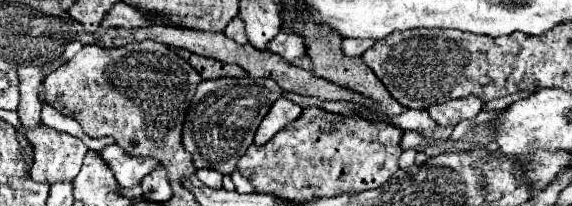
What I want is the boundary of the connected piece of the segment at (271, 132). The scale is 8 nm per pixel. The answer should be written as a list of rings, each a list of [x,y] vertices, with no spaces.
[[[286,97],[276,99],[276,103],[270,107],[266,119],[262,119],[262,123],[260,123],[258,131],[256,131],[254,143],[260,145],[260,143],[270,141],[286,123],[298,119],[298,113],[302,113],[302,107],[298,107],[290,99],[286,99]]]

